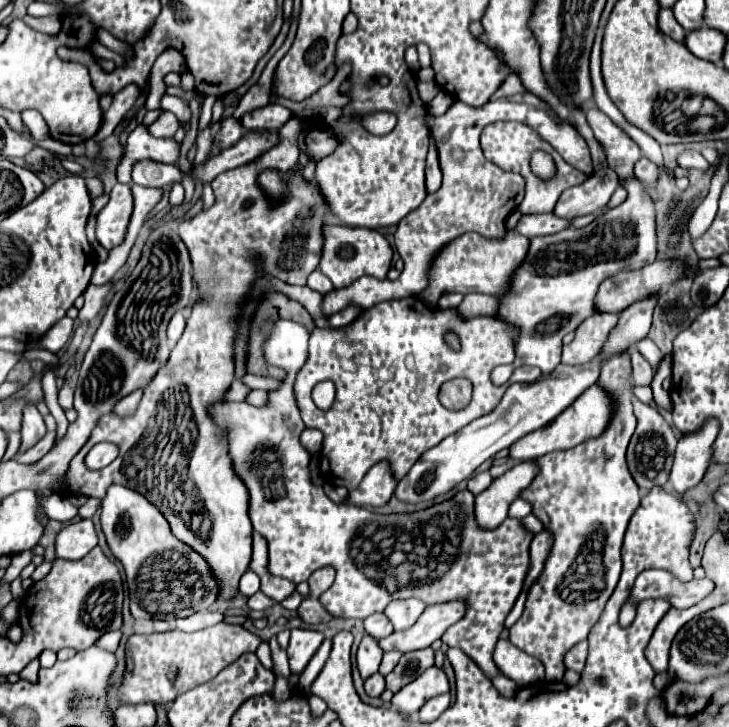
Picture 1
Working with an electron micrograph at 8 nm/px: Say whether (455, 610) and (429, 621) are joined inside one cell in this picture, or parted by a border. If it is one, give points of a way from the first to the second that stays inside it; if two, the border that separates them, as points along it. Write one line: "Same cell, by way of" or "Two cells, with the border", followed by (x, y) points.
Same cell, by way of (442, 617)

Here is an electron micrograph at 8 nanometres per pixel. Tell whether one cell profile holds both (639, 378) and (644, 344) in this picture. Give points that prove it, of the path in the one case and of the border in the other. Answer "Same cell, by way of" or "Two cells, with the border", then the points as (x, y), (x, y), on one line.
Two cells, with the border (637, 347), (639, 353), (641, 353), (641, 355), (643, 355), (643, 357), (650, 363), (652, 370), (655, 373)

